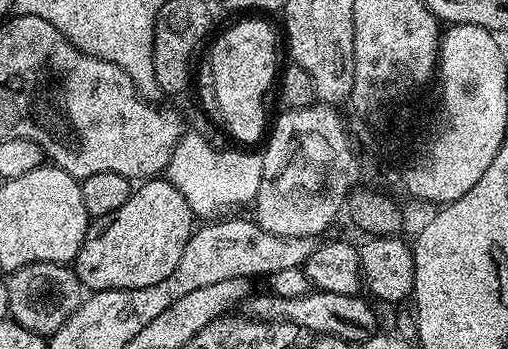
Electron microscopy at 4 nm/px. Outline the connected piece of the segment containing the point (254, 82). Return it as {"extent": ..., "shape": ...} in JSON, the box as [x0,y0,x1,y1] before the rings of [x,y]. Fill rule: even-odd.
{"extent":[208,18,278,146],"shape":[[[264,18],[237,20],[240,21],[230,25],[216,41],[211,41],[212,53],[208,56],[208,64],[212,67],[212,92],[216,95],[216,108],[228,127],[227,135],[232,135],[237,145],[256,146],[265,139],[270,124],[264,99],[278,80],[276,32]]]}

